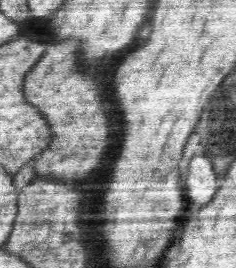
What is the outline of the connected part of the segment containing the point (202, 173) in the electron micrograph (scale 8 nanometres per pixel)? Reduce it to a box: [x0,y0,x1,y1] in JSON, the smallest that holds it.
[186,155,220,203]

